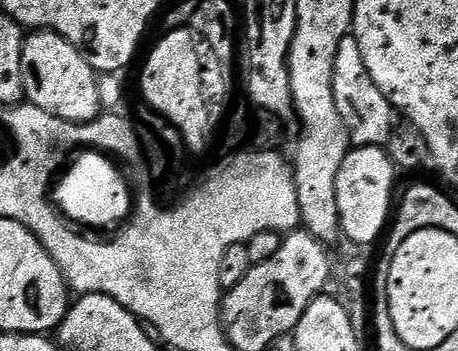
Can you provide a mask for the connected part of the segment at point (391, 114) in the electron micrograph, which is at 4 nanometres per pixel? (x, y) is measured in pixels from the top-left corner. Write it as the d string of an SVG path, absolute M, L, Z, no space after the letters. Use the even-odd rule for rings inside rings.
M352 36L345 38L343 44L339 44L339 52L335 52L333 91L335 108L339 108L339 116L343 116L343 124L347 124L350 143L354 147L384 147L395 125L395 111L387 96L379 92L375 80L371 80L371 72L367 72L367 64L363 64L363 52L359 52L359 44Z

